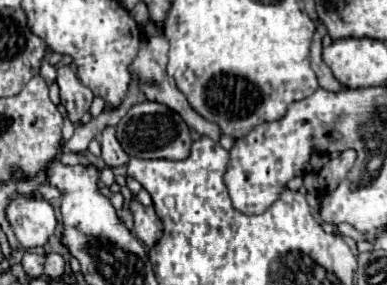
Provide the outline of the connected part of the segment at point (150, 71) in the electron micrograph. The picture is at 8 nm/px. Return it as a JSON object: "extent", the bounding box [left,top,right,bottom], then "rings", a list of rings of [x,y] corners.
{"extent":[130,35,220,141],"rings":[[[158,35],[158,37],[148,37],[146,41],[142,41],[142,47],[140,47],[140,53],[138,57],[134,59],[130,71],[132,71],[132,77],[140,83],[140,89],[142,93],[146,95],[148,101],[158,101],[174,111],[178,111],[178,115],[182,115],[182,119],[188,123],[190,129],[194,129],[196,133],[200,135],[206,135],[214,141],[220,139],[220,127],[216,123],[210,123],[206,119],[202,119],[202,115],[198,115],[190,103],[186,101],[186,97],[182,95],[182,91],[178,91],[178,87],[174,85],[174,79],[166,73],[166,63],[168,63],[168,43],[164,39],[164,35]]]}

